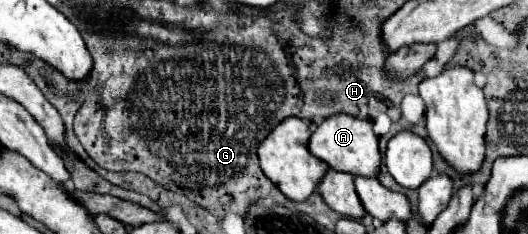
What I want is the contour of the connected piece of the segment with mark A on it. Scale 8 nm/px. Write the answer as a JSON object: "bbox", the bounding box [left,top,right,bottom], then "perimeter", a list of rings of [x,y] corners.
{"bbox":[308,117,380,177],"perimeter":[[[328,117],[318,129],[312,133],[308,141],[308,149],[314,157],[320,157],[326,161],[332,169],[344,171],[350,175],[360,177],[376,177],[380,169],[380,149],[378,149],[378,137],[372,131],[370,121],[356,119],[356,117]]]}

